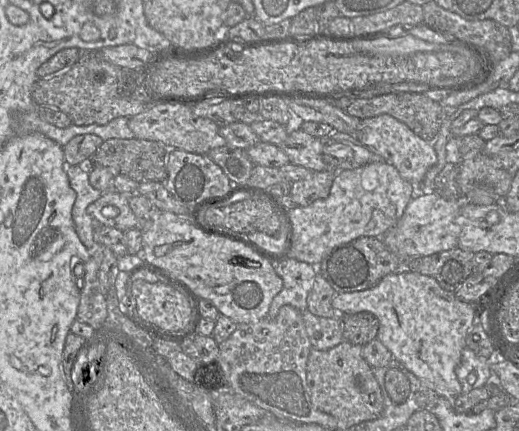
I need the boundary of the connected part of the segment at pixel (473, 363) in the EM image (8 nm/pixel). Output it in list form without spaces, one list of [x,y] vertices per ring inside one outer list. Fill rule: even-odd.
[[[467,347],[462,350],[461,361],[455,373],[461,384],[461,394],[483,387],[493,380],[493,374],[490,365],[487,363],[487,358],[477,356]]]

